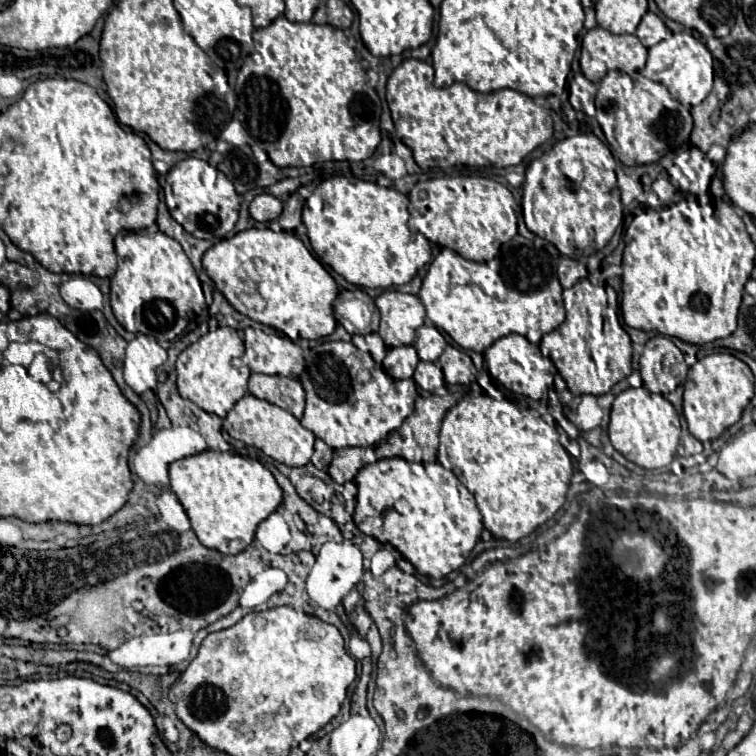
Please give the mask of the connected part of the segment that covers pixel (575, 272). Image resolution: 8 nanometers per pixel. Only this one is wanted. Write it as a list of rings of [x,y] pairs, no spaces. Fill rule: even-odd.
[[[561,257],[559,265],[557,265],[557,275],[561,281],[563,289],[573,287],[579,279],[587,277],[587,269],[579,259],[571,259],[571,257]]]

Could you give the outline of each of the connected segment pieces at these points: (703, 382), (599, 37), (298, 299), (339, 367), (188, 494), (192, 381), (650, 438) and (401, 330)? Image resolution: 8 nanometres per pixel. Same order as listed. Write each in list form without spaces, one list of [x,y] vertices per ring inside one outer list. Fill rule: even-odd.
[[[712,353],[699,359],[687,373],[684,383],[683,415],[693,437],[699,441],[717,439],[727,427],[741,419],[743,409],[753,397],[753,373],[731,353]]]
[[[597,26],[591,31],[587,31],[582,38],[579,58],[580,68],[583,75],[587,79],[591,79],[595,85],[599,85],[599,81],[605,77],[607,71],[627,73],[633,81],[637,77],[645,77],[641,73],[643,67],[645,67],[645,59],[647,59],[647,49],[641,45],[641,41],[635,35],[613,35],[613,33]],[[609,57],[615,61],[615,65],[611,63]]]
[[[245,229],[235,233],[229,239],[221,239],[203,255],[203,267],[207,275],[213,279],[223,297],[249,319],[269,325],[291,340],[299,338],[319,340],[335,331],[333,317],[333,299],[337,297],[337,283],[325,271],[325,267],[311,255],[311,251],[303,245],[299,237],[287,231],[271,231],[271,229]]]
[[[323,341],[305,351],[305,363],[305,375],[299,377],[307,393],[301,425],[333,449],[371,447],[399,429],[405,417],[413,413],[415,383],[393,379],[369,353],[359,351],[353,343]]]
[[[205,449],[169,465],[171,491],[185,507],[199,541],[223,555],[241,553],[255,539],[255,529],[283,503],[283,491],[257,459]]]
[[[219,327],[217,331],[203,335],[199,341],[191,343],[185,351],[181,351],[181,355],[177,357],[175,371],[177,371],[179,395],[183,399],[193,401],[197,407],[209,413],[225,417],[235,405],[235,401],[247,393],[247,381],[251,371],[245,365],[241,367],[233,365],[233,359],[239,359],[241,355],[243,355],[243,339],[235,329]]]
[[[643,387],[625,389],[613,401],[611,421],[607,431],[611,445],[629,461],[637,463],[643,469],[657,471],[660,476],[664,475],[663,473],[670,473],[681,437],[681,425],[675,407],[663,395],[649,393]]]
[[[383,291],[375,303],[381,311],[379,335],[385,345],[411,345],[417,327],[425,323],[425,307],[419,297],[399,291]]]

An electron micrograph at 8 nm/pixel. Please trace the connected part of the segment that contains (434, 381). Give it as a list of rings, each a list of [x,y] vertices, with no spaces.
[[[421,361],[417,365],[413,379],[425,391],[435,391],[435,389],[439,389],[439,387],[445,385],[443,371],[439,369],[439,365],[437,363],[427,363],[427,361]]]

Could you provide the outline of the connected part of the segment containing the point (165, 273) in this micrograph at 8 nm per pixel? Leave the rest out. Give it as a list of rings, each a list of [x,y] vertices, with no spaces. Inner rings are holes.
[[[121,231],[115,237],[119,265],[111,277],[111,309],[131,333],[173,341],[189,325],[193,305],[207,305],[201,280],[179,243],[159,231]]]

